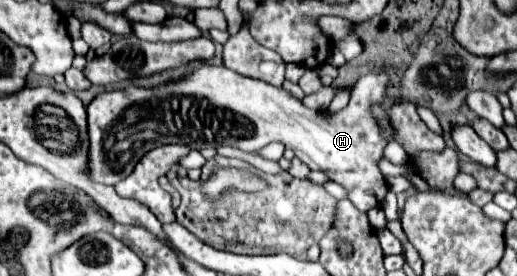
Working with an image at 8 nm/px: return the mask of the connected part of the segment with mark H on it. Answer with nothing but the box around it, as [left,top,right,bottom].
[86,64,444,212]

